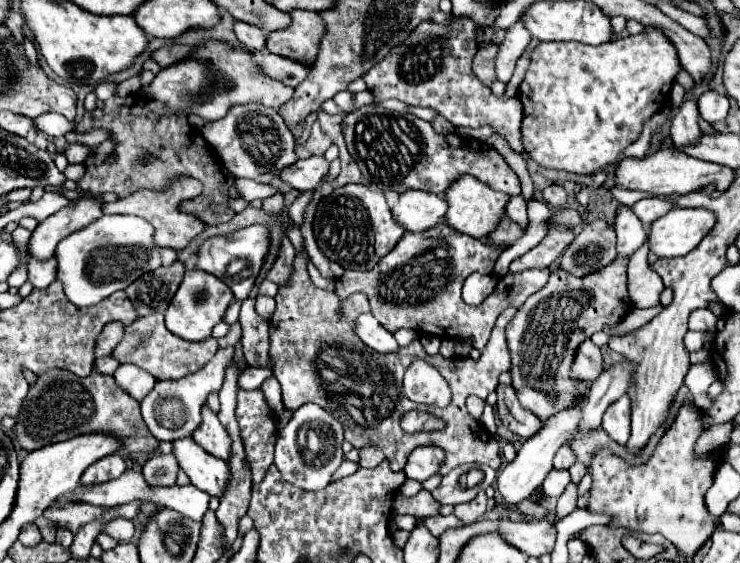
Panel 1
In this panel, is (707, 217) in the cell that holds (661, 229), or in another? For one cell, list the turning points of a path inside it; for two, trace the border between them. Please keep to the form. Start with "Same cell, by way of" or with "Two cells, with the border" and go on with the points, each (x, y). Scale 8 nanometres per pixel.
Same cell, by way of (683, 229)

